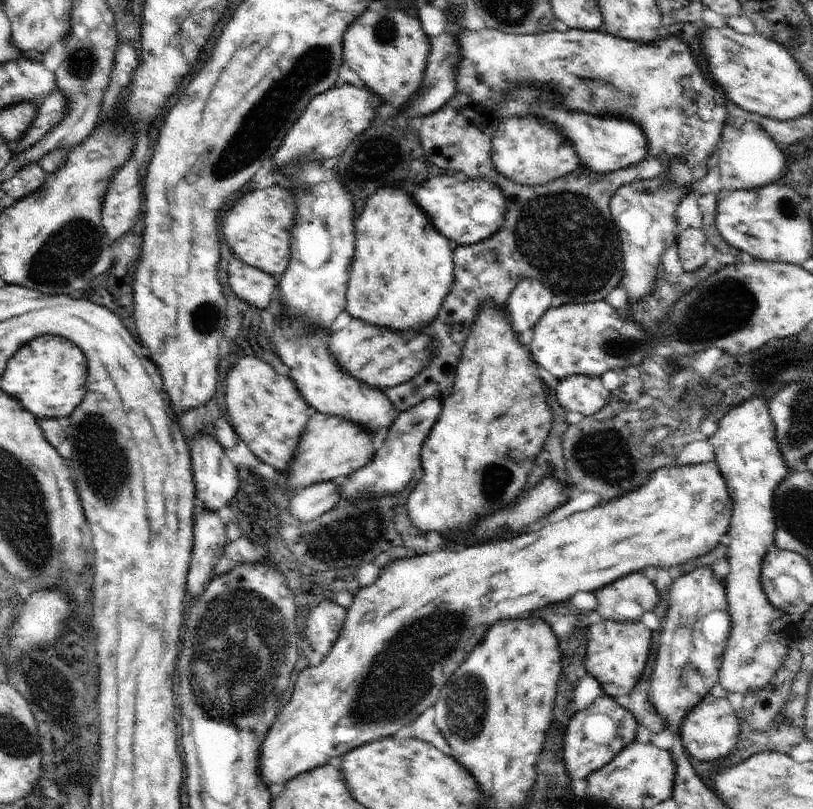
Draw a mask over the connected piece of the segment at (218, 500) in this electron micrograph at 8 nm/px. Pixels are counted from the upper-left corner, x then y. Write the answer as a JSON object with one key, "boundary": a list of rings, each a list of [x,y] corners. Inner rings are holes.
{"boundary":[[[198,432],[190,440],[190,452],[192,452],[192,472],[194,472],[194,484],[196,484],[196,498],[210,510],[220,510],[226,504],[230,504],[232,496],[238,490],[238,467],[234,466],[226,455],[226,450],[216,442],[214,436],[206,436]]]}

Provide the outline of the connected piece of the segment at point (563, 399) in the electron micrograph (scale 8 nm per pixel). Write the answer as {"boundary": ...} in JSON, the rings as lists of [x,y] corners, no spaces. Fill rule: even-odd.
{"boundary":[[[588,375],[563,378],[552,391],[566,412],[576,411],[584,416],[598,412],[611,397],[599,377]]]}

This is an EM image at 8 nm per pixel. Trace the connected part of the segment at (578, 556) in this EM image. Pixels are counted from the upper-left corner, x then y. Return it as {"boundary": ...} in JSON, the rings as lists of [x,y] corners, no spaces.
{"boundary":[[[715,460],[697,465],[678,465],[674,463],[658,469],[658,472],[652,473],[650,480],[640,490],[634,490],[634,492],[630,492],[626,496],[614,498],[606,506],[596,506],[596,508],[586,510],[586,512],[576,512],[576,514],[572,514],[572,516],[568,516],[568,518],[564,518],[564,520],[560,520],[556,524],[548,524],[548,526],[540,528],[538,532],[524,534],[524,536],[518,536],[518,538],[508,540],[508,542],[492,542],[492,544],[484,544],[484,546],[464,548],[462,552],[438,550],[434,554],[414,556],[414,558],[408,558],[408,560],[396,560],[396,562],[392,562],[388,566],[384,565],[378,580],[374,584],[367,587],[354,588],[353,602],[350,608],[347,609],[341,630],[342,634],[339,634],[338,640],[334,643],[332,650],[330,650],[330,654],[325,656],[318,666],[309,666],[299,673],[296,690],[293,692],[294,696],[292,696],[290,704],[276,718],[276,722],[267,732],[266,738],[262,743],[260,766],[262,766],[264,782],[274,784],[274,782],[282,782],[283,780],[289,781],[300,773],[328,763],[328,760],[334,758],[334,756],[344,756],[358,746],[386,738],[386,736],[393,736],[400,728],[412,724],[426,708],[436,704],[440,688],[448,682],[448,678],[454,674],[454,670],[466,660],[468,652],[482,640],[482,636],[486,632],[486,624],[492,626],[494,622],[498,622],[502,618],[504,620],[506,618],[518,618],[524,612],[534,612],[534,610],[546,608],[550,604],[564,602],[564,600],[572,598],[576,592],[594,592],[598,588],[604,588],[604,586],[616,582],[622,576],[628,576],[632,572],[640,572],[640,570],[644,570],[648,566],[658,566],[658,568],[666,566],[666,568],[670,568],[670,566],[682,566],[688,560],[696,560],[698,556],[701,557],[704,554],[708,554],[708,552],[712,552],[720,544],[720,538],[727,534],[730,528],[732,513],[732,499],[730,498],[726,481]]]}

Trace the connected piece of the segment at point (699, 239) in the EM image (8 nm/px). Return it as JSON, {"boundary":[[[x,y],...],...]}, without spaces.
{"boundary":[[[694,227],[677,234],[677,255],[684,272],[692,272],[706,262],[706,240],[705,232]]]}

